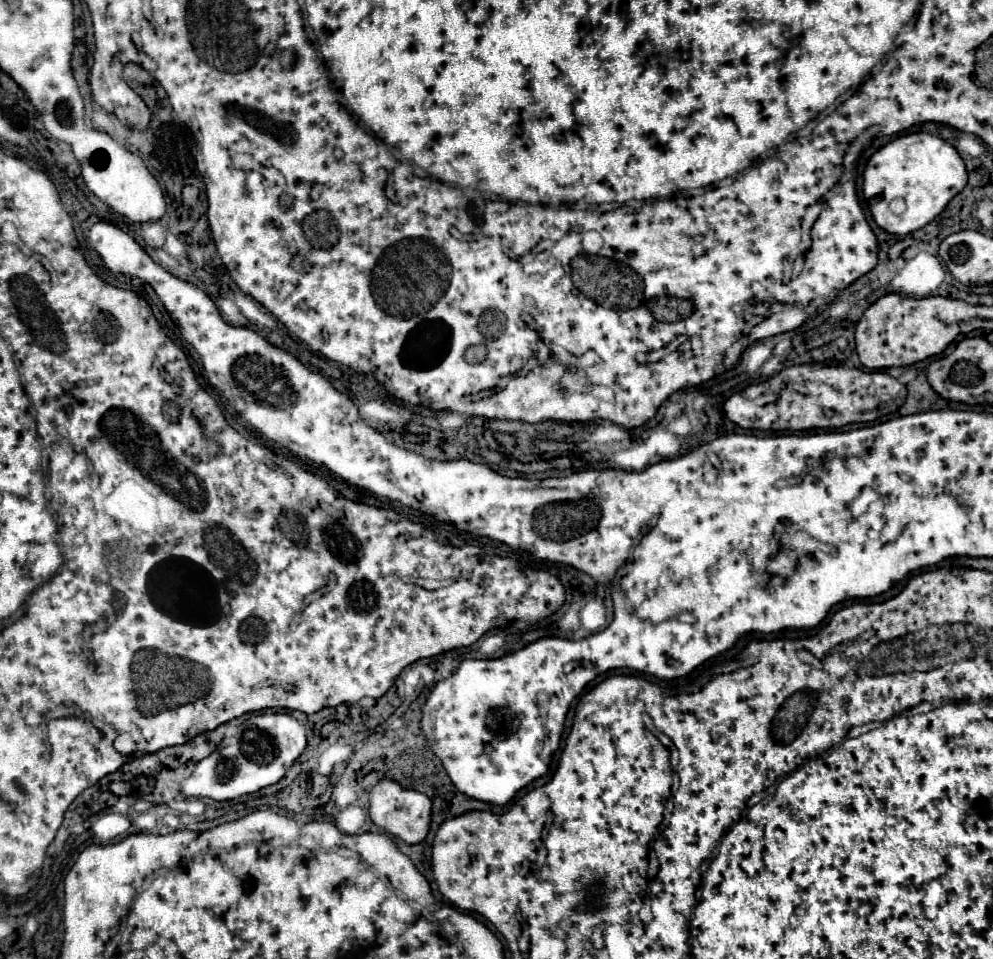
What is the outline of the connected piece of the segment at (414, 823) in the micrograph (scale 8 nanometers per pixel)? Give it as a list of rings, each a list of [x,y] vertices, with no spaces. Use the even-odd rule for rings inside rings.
[[[389,778],[375,782],[371,792],[369,792],[369,816],[371,816],[371,820],[379,828],[389,832],[391,836],[401,838],[405,844],[419,844],[427,838],[429,826],[431,826],[431,806],[433,804],[431,804],[429,796],[403,788],[401,784],[397,784],[395,780],[389,780]],[[397,818],[399,818],[399,826],[393,826]]]

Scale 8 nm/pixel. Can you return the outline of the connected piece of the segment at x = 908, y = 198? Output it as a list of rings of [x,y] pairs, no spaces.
[[[913,132],[895,138],[875,152],[863,180],[863,194],[875,222],[891,234],[911,234],[939,216],[949,200],[965,188],[967,168],[951,144],[927,132]]]

